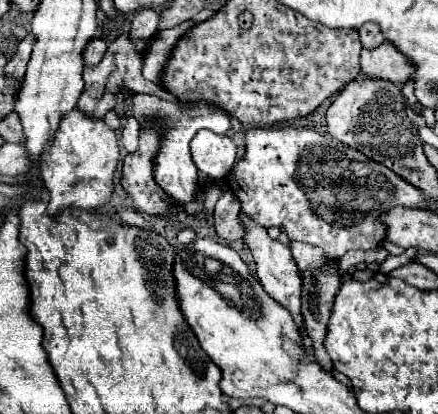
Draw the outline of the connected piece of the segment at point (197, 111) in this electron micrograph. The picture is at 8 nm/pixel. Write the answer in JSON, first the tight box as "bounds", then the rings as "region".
{"bounds":[133,94,231,204],"region":[[[135,94],[133,112],[141,124],[147,118],[155,118],[163,124],[161,126],[163,128],[163,140],[161,140],[161,148],[159,148],[157,158],[155,158],[155,182],[171,198],[175,198],[177,204],[191,202],[197,194],[197,166],[193,164],[189,142],[195,136],[195,132],[201,128],[207,128],[211,132],[219,132],[221,136],[227,136],[231,130],[229,116],[223,114],[223,110],[213,108],[209,104],[205,104],[205,106],[203,104],[191,104],[191,106],[181,104],[181,106],[177,106],[177,104],[159,100],[157,96],[149,96],[149,94]]]}

